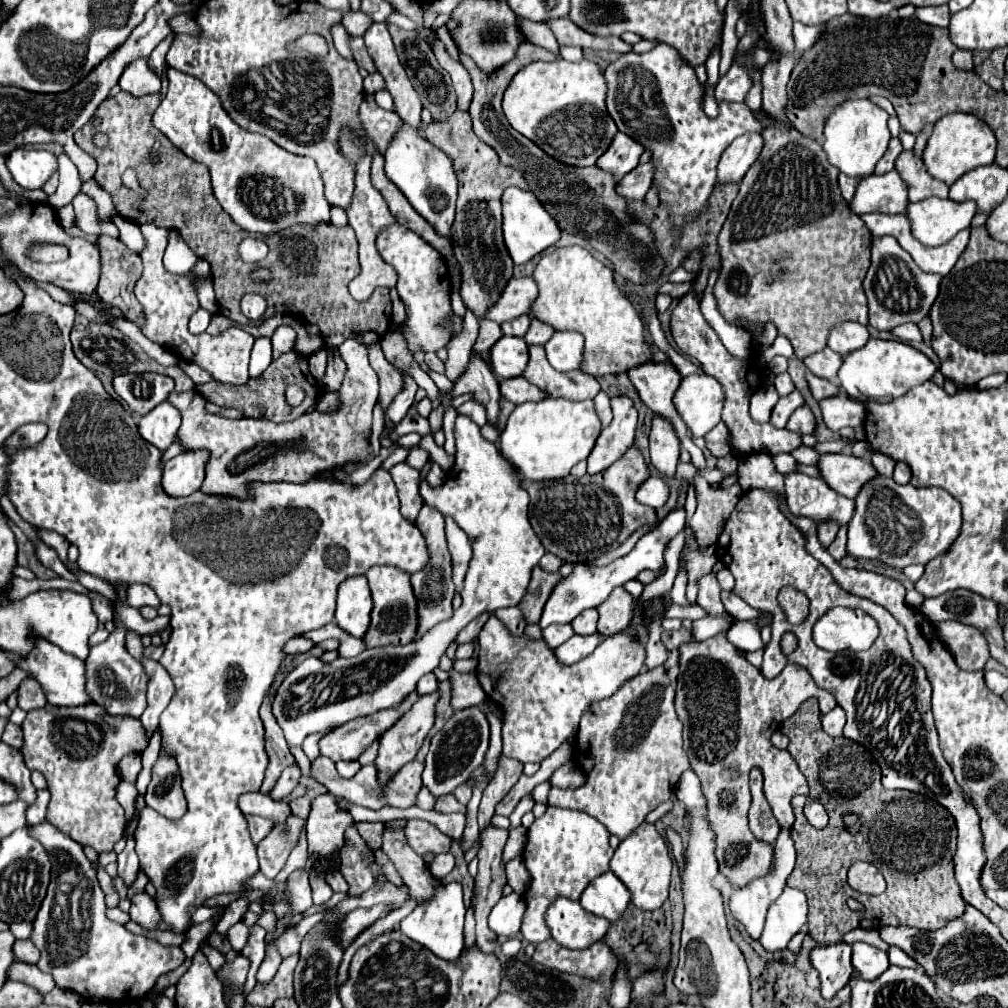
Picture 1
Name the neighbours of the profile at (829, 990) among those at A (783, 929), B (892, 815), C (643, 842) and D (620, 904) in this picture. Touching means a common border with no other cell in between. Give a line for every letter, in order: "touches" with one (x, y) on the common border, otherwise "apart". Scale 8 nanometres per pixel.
A: apart
B: touches (828, 944)
C: apart
D: apart

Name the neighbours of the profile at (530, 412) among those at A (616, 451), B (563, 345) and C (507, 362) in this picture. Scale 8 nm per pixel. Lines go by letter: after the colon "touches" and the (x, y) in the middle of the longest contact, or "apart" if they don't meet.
A: touches (594, 444)
B: apart
C: apart

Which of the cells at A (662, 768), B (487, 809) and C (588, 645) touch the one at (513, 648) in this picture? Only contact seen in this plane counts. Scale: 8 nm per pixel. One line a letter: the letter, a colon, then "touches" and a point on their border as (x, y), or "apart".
A: touches (605, 697)
B: touches (513, 758)
C: touches (578, 660)

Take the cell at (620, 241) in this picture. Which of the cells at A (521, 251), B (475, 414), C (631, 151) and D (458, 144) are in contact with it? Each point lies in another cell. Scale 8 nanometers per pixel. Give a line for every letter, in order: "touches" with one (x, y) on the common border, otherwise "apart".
A: touches (547, 211)
B: apart
C: touches (607, 171)
D: touches (497, 153)

